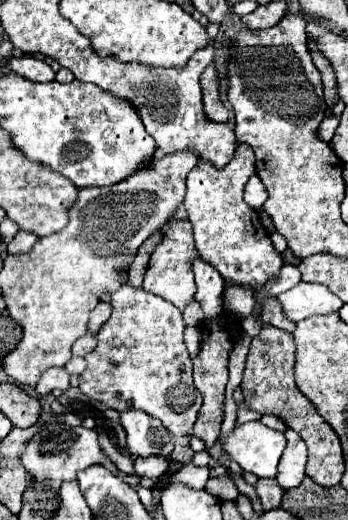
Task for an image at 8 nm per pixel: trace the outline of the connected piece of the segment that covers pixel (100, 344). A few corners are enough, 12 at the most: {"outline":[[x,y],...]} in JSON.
{"outline":[[125,283],[79,389],[191,435],[183,317]]}

